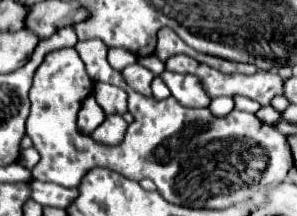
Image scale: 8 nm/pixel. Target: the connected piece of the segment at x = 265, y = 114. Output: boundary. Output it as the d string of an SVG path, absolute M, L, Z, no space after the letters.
M272 106L261 107L256 112L256 116L267 125L273 125L275 122L281 120L281 113Z

